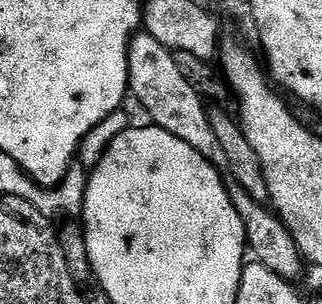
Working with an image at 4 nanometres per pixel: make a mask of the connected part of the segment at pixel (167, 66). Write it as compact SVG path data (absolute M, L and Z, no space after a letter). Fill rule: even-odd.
M146 31L136 33L127 50L129 60L128 89L139 100L144 110L149 114L148 118L154 125L177 136L179 140L185 141L191 148L197 149L201 156L205 156L223 175L223 183L229 192L233 206L237 208L237 214L246 228L246 236L250 253L256 261L263 263L269 270L273 270L279 277L295 282L302 274L305 260L299 250L299 246L292 238L288 228L272 209L264 203L259 203L247 192L245 188L233 178L229 170L229 159L226 151L222 149L218 137L214 135L208 110L205 110L205 100L194 92L188 80L182 75L177 66L174 53L155 40Z

